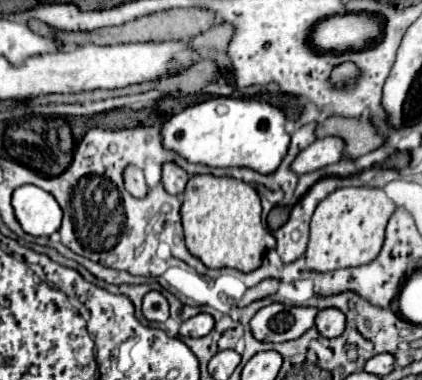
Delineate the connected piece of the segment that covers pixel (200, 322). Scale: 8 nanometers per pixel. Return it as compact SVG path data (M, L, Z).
M199 313L191 319L187 319L185 323L181 323L181 329L179 329L179 335L183 337L203 337L207 335L211 329L213 329L213 317L207 315L207 313Z

